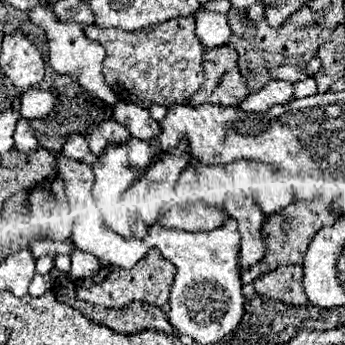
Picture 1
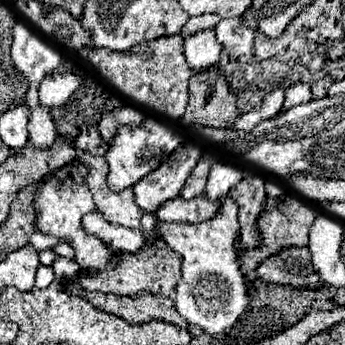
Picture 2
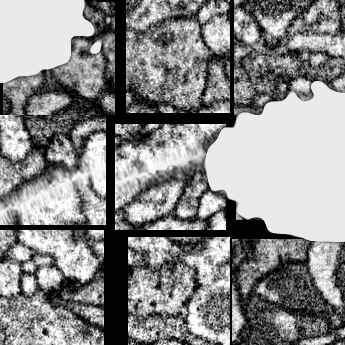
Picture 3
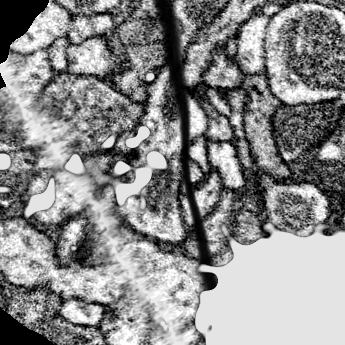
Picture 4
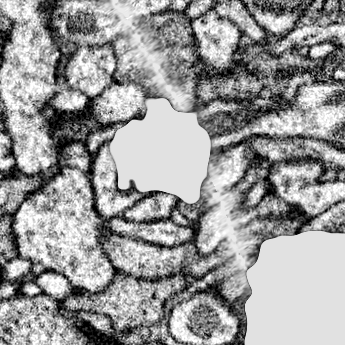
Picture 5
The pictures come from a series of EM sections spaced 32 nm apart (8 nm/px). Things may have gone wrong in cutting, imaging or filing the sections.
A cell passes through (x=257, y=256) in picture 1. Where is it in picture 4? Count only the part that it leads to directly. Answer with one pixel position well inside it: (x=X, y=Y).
(x=220, y=128)

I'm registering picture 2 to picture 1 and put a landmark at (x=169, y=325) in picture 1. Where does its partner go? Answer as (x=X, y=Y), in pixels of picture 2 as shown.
(x=177, y=313)

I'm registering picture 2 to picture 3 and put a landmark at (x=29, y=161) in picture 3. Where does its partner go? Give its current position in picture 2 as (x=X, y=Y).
(x=56, y=151)

